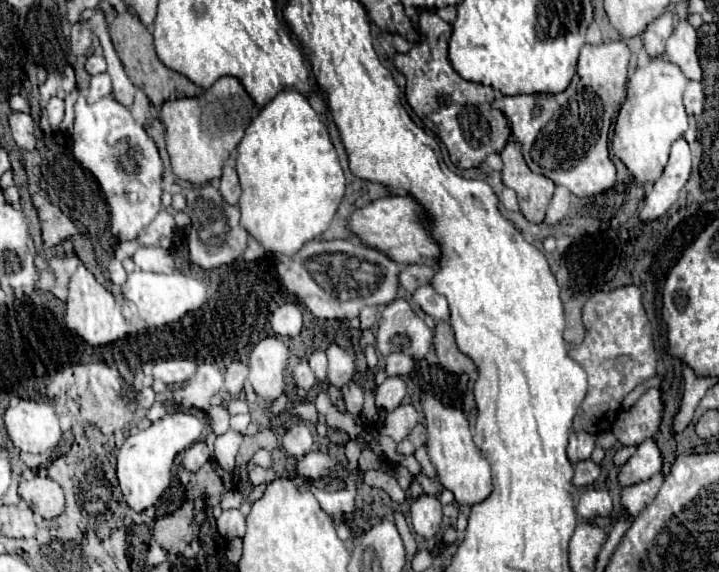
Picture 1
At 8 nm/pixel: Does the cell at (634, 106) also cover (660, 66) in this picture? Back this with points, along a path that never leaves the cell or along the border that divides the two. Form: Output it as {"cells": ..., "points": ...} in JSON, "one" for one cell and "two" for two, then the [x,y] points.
{"cells":"one","points":[[638,109],[657,80]]}

